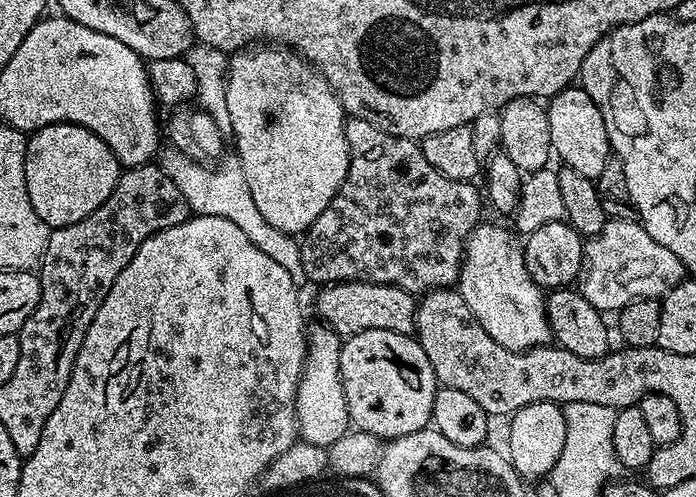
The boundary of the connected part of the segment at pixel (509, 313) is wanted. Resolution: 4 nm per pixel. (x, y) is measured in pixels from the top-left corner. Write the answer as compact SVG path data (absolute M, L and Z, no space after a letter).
M487 222L476 225L464 243L458 291L466 306L470 306L470 314L474 314L494 342L515 352L525 352L527 348L547 345L554 333L548 325L545 293L530 278L521 241L517 233L508 228Z

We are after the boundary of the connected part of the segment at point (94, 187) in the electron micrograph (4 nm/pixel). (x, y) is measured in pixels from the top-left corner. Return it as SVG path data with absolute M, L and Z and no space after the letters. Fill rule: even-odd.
M51 124L31 133L27 141L28 149L24 155L26 190L38 218L42 218L49 229L70 226L94 214L94 210L110 198L120 180L122 165L119 158L98 134L82 126Z

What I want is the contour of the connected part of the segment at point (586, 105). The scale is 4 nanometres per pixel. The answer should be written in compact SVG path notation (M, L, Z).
M569 86L556 93L547 101L548 117L550 118L550 142L552 151L560 164L570 170L578 170L586 178L596 180L606 167L606 158L612 152L612 143L606 134L606 122L602 122L602 110L579 86Z

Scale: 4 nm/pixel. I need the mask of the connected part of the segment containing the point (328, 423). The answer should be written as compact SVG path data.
M317 324L317 328L309 327L306 332L308 353L296 391L296 431L303 443L316 444L319 448L327 449L329 444L338 442L338 438L342 438L345 432L349 431L350 421L340 377L342 338L327 324Z

